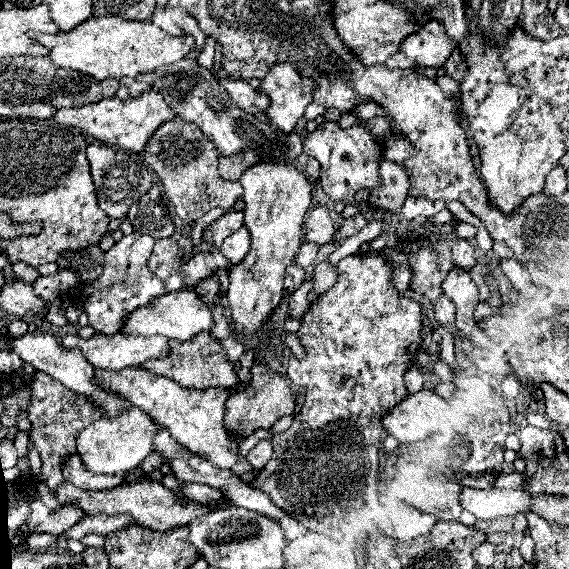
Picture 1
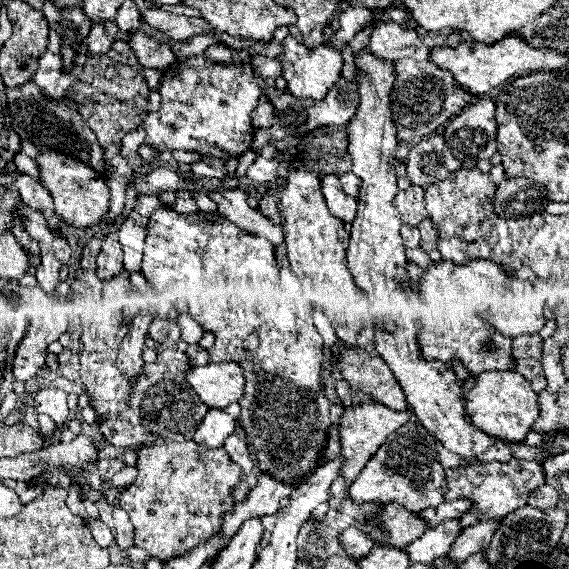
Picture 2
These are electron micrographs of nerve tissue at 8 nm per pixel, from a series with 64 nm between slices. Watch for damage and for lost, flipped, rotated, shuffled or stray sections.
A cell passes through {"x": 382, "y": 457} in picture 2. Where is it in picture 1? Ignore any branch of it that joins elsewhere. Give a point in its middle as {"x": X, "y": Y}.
{"x": 234, "y": 540}

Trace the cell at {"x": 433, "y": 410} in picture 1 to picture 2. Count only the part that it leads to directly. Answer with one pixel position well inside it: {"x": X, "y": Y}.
{"x": 221, "y": 384}

